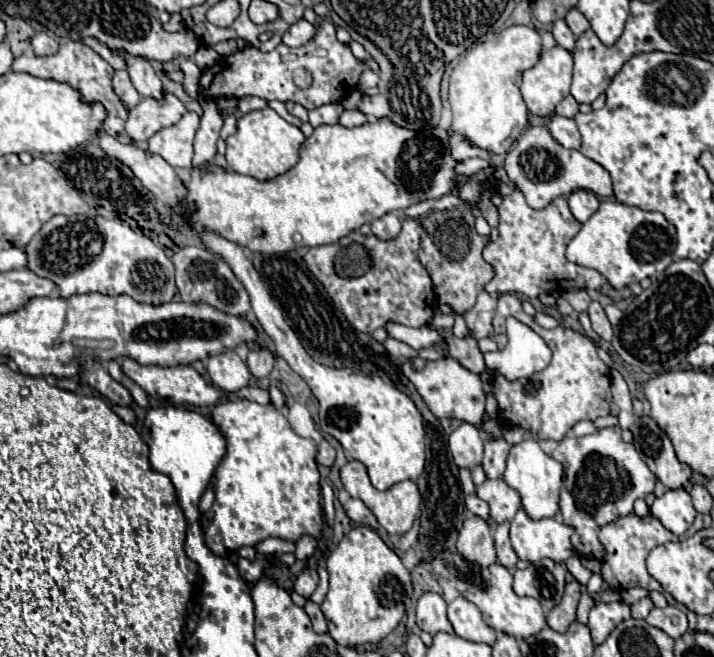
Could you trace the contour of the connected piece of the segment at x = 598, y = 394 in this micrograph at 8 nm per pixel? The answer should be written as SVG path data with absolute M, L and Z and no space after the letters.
M499 295L499 305L497 305L497 311L495 311L495 317L493 317L493 329L495 329L495 343L497 347L505 347L507 339L505 339L505 319L513 315L517 319L521 319L523 323L527 323L533 331L537 331L545 343L549 345L549 349L553 351L553 361L539 373L531 375L527 381L513 381L509 383L507 379L501 379L501 381L495 381L495 399L499 403L499 417L503 423L507 425L517 425L517 427L523 427L523 429L529 429L531 437L533 439L553 439L553 441L561 441L569 431L571 427L581 421L581 419L597 419L597 417L605 417L609 415L609 409L611 409L611 403L613 403L613 397L611 397L611 377L609 377L609 367L599 359L597 355L597 349L595 345L581 333L573 331L573 329L567 329L567 327L555 327L555 329L543 329L535 323L533 317L529 317L523 309L521 309L521 299L515 297L515 295Z

